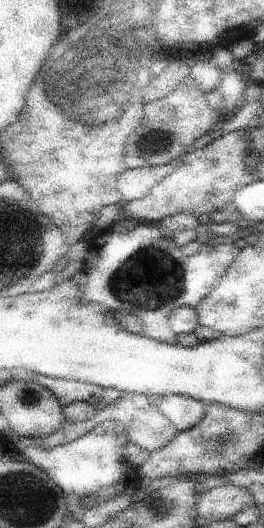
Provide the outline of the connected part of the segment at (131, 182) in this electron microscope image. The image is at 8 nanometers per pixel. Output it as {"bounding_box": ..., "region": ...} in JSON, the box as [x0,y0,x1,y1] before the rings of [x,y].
{"bounding_box":[116,163,175,204],"region":[[[175,163],[142,168],[127,168],[116,181],[123,204],[145,197],[162,179],[175,169]]]}

